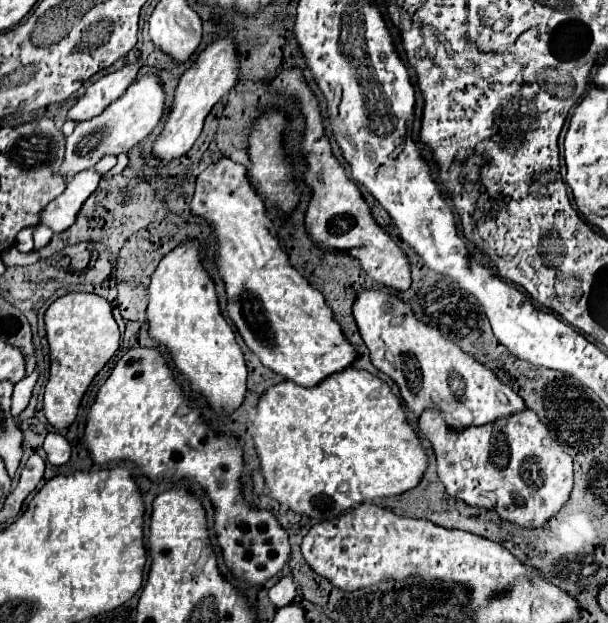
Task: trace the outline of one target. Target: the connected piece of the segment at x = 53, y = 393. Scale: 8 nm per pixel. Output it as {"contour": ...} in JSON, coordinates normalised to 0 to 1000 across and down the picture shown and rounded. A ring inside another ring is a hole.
{"contour":[[[109,472],[86,485],[72,514],[82,549],[82,610],[72,626],[72,665],[92,690],[102,690],[125,674],[148,613],[191,568],[197,533],[181,485],[158,472]]]}

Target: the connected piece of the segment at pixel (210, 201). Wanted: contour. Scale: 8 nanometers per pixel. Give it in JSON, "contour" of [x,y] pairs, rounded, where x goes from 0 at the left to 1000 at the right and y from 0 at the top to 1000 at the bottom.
{"contour":[[[375,254],[339,266],[322,286],[316,343],[336,347],[352,363],[362,388],[355,421],[372,456],[375,507],[438,591],[513,623],[586,581],[589,568],[566,543],[533,475],[474,424],[474,408],[457,392],[457,369],[405,286],[405,266]]]}

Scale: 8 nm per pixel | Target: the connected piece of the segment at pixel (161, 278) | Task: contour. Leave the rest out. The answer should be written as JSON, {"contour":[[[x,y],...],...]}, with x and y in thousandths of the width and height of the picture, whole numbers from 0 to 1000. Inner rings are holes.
{"contour":[[[306,382],[303,392],[293,392],[263,417],[260,430],[250,440],[250,456],[243,462],[247,539],[276,555],[276,562],[286,568],[286,581],[296,597],[313,610],[316,623],[322,623],[352,658],[378,661],[391,655],[401,642],[408,597],[385,533],[362,501],[352,449],[336,433],[332,401],[336,388]]]}

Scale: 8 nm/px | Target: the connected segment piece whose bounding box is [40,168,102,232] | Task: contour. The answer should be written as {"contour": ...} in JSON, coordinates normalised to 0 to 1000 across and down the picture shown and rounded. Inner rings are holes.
{"contour":[[[148,273],[128,276],[112,295],[105,311],[99,311],[92,321],[86,321],[76,337],[69,340],[69,360],[86,366],[89,372],[105,372],[115,366],[138,327],[138,321],[161,302],[168,279]]]}

